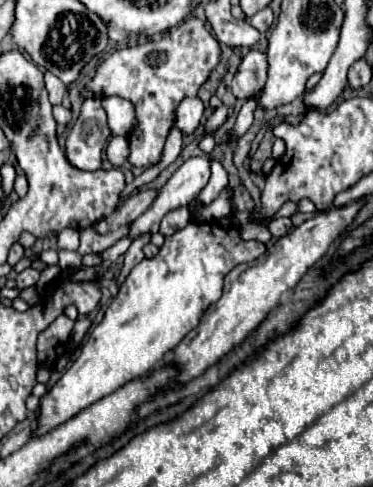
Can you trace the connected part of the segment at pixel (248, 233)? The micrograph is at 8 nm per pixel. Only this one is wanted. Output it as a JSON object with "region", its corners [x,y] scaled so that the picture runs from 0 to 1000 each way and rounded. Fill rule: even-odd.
{"region":[[[668,456],[668,460],[651,460],[646,468],[646,489],[657,493],[694,493],[694,497],[721,497],[732,485],[716,468],[716,460],[700,460],[700,456]]]}

